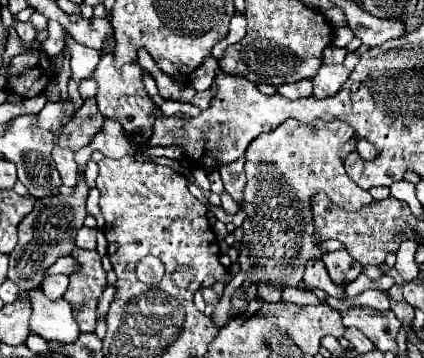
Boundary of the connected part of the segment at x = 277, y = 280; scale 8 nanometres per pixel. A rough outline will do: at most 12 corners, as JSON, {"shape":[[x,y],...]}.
{"shape":[[343,121],[281,123],[245,151],[241,271],[265,303],[323,251],[311,197],[347,211]]}

